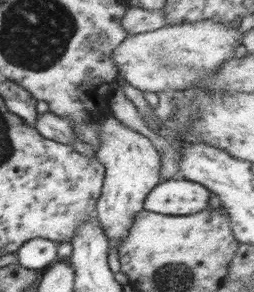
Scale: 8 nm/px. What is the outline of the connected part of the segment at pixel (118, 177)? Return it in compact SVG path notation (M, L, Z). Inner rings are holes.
M111 113L105 117L105 121L101 121L101 125L97 125L97 132L103 143L95 149L95 156L105 167L105 179L95 213L102 223L101 231L107 237L108 248L118 249L125 241L125 235L129 233L136 215L144 209L147 194L161 182L160 153L157 153L151 138L125 127Z

